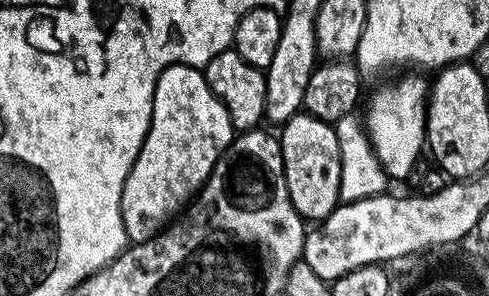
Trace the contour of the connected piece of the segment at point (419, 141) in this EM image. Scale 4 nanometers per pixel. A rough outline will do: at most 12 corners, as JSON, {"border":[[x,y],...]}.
{"border":[[381,85],[363,112],[386,178],[404,179],[427,141],[427,85]]}

